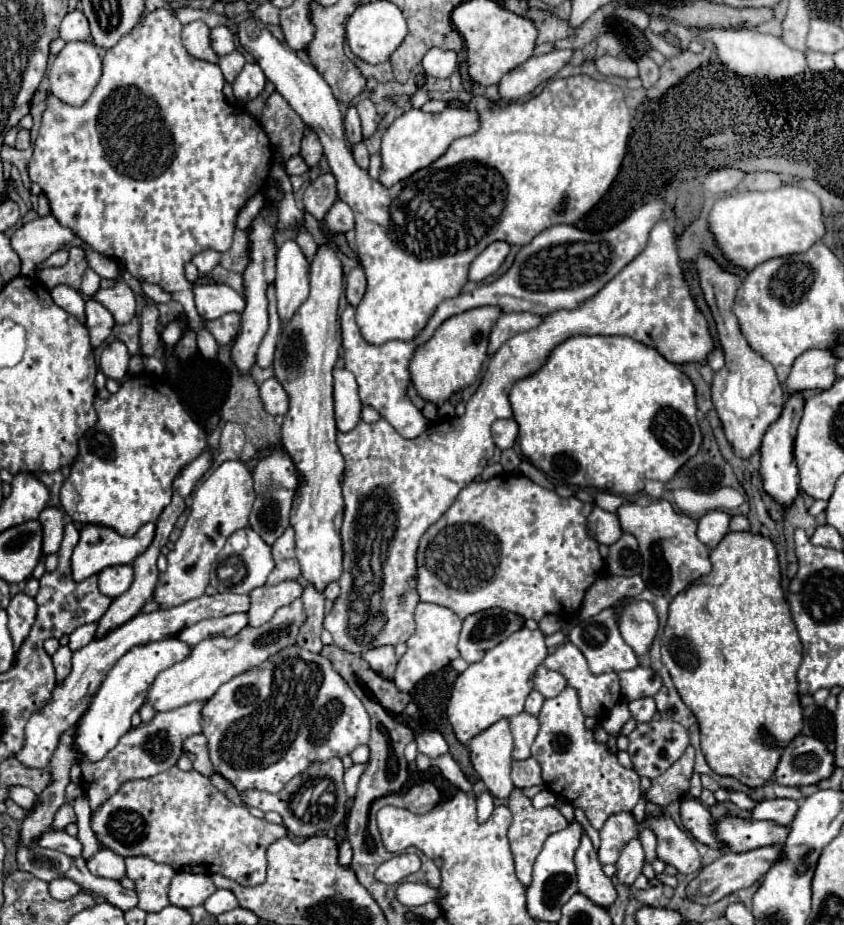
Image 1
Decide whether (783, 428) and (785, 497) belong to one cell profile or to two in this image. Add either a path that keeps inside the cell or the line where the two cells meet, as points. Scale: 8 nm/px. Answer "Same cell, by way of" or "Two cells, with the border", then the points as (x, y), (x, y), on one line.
Same cell, by way of (787, 473), (786, 495)

